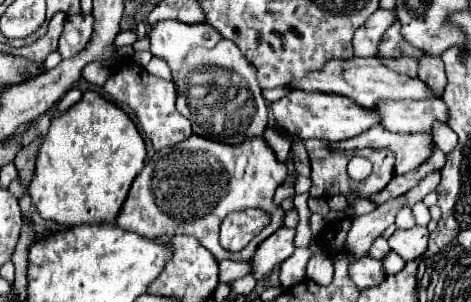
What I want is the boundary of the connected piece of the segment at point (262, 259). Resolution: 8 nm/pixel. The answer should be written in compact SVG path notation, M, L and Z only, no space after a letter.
M282 226L274 236L266 238L258 246L252 258L252 274L256 280L268 278L274 272L274 268L280 266L280 262L294 254L294 234L296 230L288 230Z

